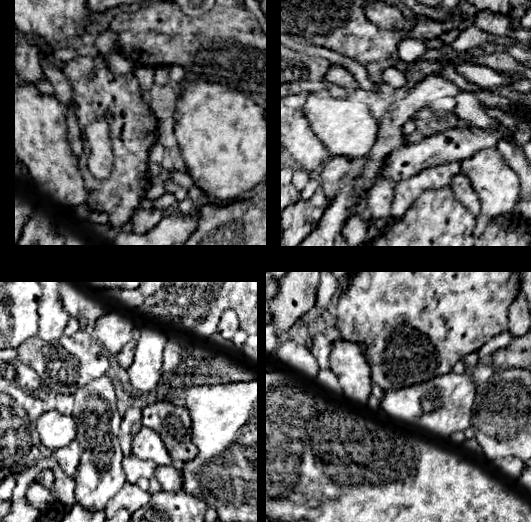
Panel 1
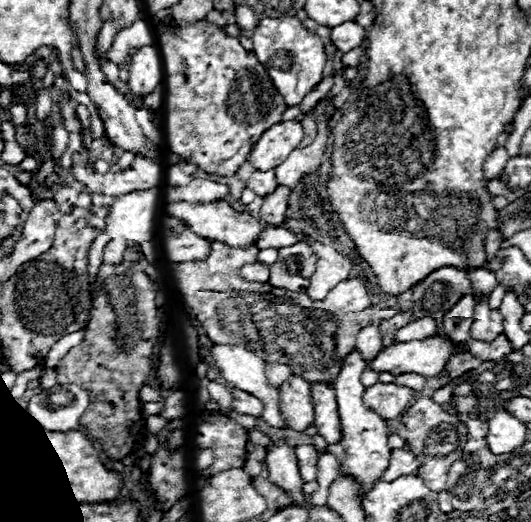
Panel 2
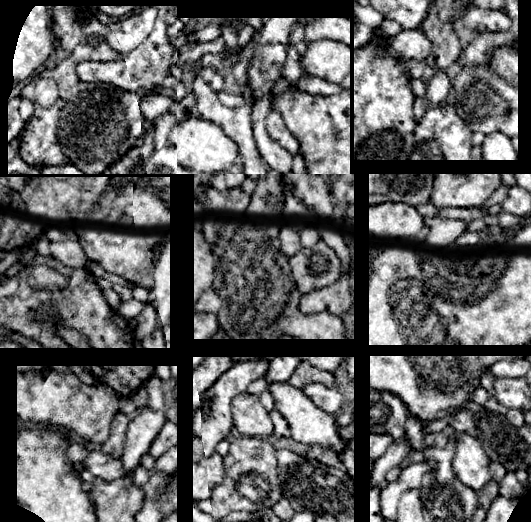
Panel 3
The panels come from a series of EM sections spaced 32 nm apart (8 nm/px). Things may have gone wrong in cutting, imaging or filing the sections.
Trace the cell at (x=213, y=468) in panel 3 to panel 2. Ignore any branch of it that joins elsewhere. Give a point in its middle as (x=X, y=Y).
(x=403, y=462)

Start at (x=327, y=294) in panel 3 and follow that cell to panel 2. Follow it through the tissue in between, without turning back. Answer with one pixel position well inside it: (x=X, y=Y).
(x=333, y=266)

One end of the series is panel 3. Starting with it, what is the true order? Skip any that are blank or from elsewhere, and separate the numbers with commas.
3, 2, 1

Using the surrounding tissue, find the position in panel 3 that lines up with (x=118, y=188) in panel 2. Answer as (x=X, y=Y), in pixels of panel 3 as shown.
(x=209, y=112)

